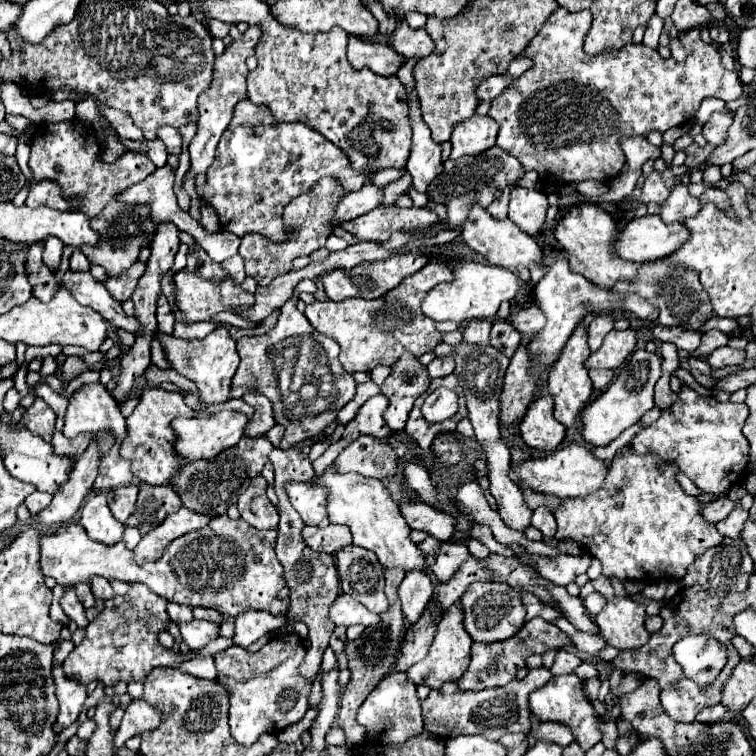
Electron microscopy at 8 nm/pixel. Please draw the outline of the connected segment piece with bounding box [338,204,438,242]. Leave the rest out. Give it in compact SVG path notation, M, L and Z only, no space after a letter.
M378 206L346 224L338 224L340 228L348 230L358 240L372 240L384 242L396 230L428 230L438 220L436 212L428 208L400 208L392 206Z

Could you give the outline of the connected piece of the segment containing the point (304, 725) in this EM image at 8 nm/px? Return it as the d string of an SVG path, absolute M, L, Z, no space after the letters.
M316 704L314 708L310 708L300 722L296 722L296 724L284 728L284 730L278 734L278 740L282 740L282 742L294 742L294 744L296 744L297 753L300 754L305 750L301 742L300 734L306 732L306 730L312 726L312 720L314 720L316 716L318 716L318 704Z

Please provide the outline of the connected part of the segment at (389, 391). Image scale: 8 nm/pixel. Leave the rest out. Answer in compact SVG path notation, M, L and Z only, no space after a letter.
M404 352L382 384L382 394L390 400L384 420L392 430L404 428L414 400L428 390L428 384L430 376L426 366L422 366L416 356L410 356L410 352Z

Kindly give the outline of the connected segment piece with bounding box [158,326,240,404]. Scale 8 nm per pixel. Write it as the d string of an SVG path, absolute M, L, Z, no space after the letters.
M220 326L202 340L180 340L180 338L174 338L174 336L162 334L162 332L158 338L160 338L162 348L166 350L166 356L172 364L172 368L176 372L180 372L182 376L186 376L188 380L196 382L202 402L212 404L212 402L226 402L228 400L230 382L232 382L234 372L238 370L240 356L236 352L236 340L232 340L232 336L228 334L226 328Z

